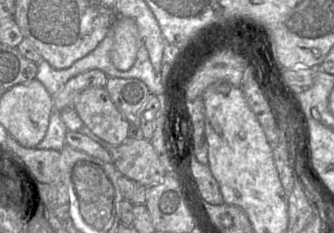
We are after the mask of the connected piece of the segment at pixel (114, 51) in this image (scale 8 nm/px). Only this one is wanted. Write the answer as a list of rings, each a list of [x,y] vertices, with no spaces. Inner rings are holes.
[[[118,17],[112,30],[114,43],[110,51],[111,60],[116,68],[126,71],[135,63],[141,45],[138,27],[131,18]]]

